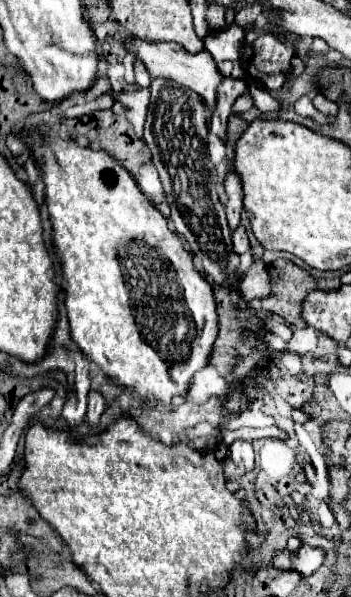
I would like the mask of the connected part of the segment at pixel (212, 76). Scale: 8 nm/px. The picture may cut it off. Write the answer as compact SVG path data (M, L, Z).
M119 28L119 34L125 38L125 48L145 64L151 78L167 78L167 80L173 80L181 86L187 86L189 90L195 90L205 100L205 104L209 108L215 108L217 86L221 84L223 78L217 72L215 62L207 52L185 54L185 50L181 50L181 46L175 46L173 42L149 42L149 40L143 40L143 38L127 32L125 28Z

